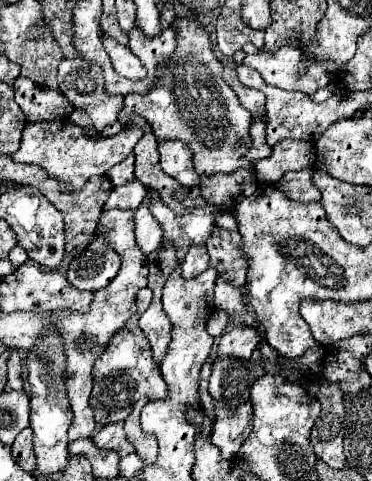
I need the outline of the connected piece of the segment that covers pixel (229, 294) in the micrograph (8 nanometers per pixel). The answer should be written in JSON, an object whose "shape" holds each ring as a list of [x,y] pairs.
{"shape":[[[218,278],[216,282],[216,296],[214,296],[214,306],[228,312],[230,316],[242,316],[246,314],[246,304],[242,300],[242,294],[236,286],[230,286],[226,280]]]}

